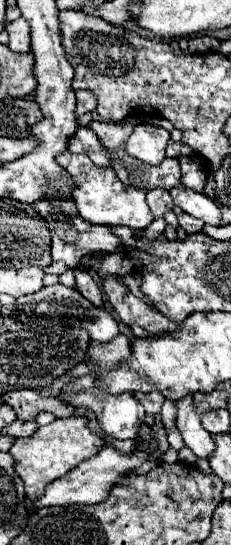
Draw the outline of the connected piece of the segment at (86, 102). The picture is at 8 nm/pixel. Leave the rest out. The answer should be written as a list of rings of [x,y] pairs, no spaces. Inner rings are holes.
[[[78,90],[76,92],[76,118],[86,114],[86,112],[94,112],[96,110],[96,98],[92,92],[88,90]]]

